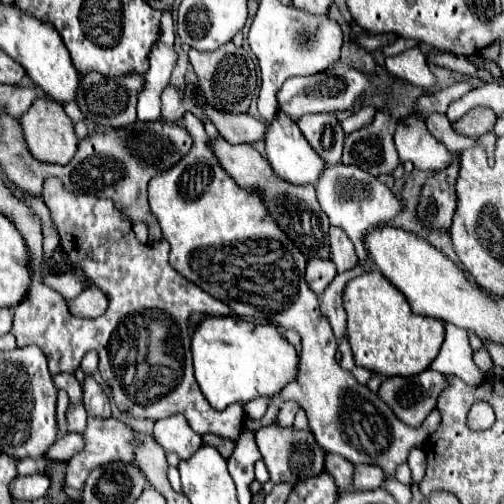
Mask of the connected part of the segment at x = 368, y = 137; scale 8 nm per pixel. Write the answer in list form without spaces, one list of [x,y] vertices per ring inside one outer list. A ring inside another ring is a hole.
[[[378,110],[368,126],[346,136],[342,164],[354,164],[372,176],[392,174],[400,164],[392,140],[396,126],[398,120],[392,114]]]

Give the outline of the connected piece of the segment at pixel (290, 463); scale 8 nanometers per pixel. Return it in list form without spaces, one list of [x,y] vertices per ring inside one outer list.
[[[270,424],[255,434],[257,447],[262,455],[270,480],[274,484],[292,484],[296,486],[300,480],[308,480],[318,476],[324,468],[324,450],[316,444],[312,432],[296,432],[294,428],[280,428],[278,424]]]

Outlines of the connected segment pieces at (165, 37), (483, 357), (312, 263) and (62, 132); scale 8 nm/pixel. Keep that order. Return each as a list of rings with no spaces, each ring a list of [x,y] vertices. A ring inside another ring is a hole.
[[[164,14],[162,16],[162,26],[160,26],[160,40],[168,46],[174,46],[176,30],[175,25],[172,24],[172,16]]]
[[[480,348],[478,352],[474,352],[474,364],[480,368],[480,372],[484,372],[484,374],[488,374],[490,370],[492,370],[492,358],[490,358],[490,354],[486,352],[486,348]]]
[[[308,260],[306,282],[314,292],[318,292],[318,296],[324,294],[324,290],[334,280],[334,276],[336,276],[336,268],[330,260]]]
[[[36,98],[32,102],[32,106],[28,108],[28,112],[20,118],[20,126],[22,126],[24,142],[28,144],[28,152],[32,154],[32,158],[36,158],[36,160],[40,160],[44,164],[60,164],[60,166],[64,166],[76,154],[78,138],[74,136],[74,124],[66,116],[64,108],[60,104],[56,104],[54,100]]]

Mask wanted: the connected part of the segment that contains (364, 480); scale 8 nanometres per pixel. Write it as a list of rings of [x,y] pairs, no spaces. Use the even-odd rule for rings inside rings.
[[[356,466],[354,468],[354,478],[352,478],[352,492],[360,490],[376,490],[384,484],[384,474],[380,472],[378,466]]]

